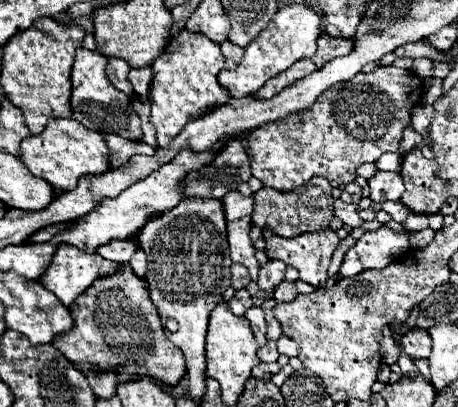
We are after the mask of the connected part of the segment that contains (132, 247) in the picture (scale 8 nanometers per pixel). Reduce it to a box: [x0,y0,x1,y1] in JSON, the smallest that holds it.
[97,240,137,264]

